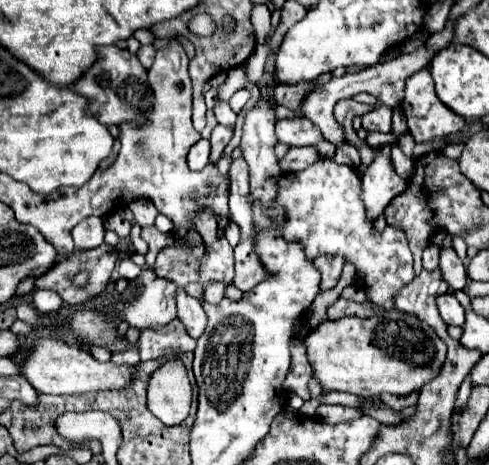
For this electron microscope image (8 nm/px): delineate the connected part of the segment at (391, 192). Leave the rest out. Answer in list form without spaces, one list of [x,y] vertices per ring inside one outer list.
[[[385,144],[385,148],[375,152],[373,164],[365,170],[361,184],[361,202],[367,212],[367,220],[375,222],[387,204],[407,190],[407,182],[399,178],[391,166],[391,146]]]

